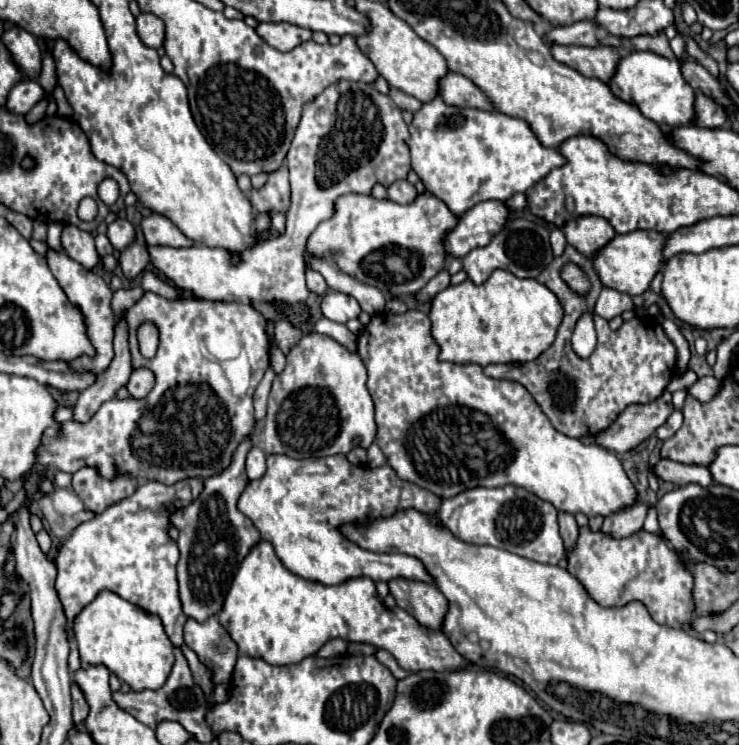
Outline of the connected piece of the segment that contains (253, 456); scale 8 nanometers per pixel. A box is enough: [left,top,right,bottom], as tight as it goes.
[247,447,265,481]

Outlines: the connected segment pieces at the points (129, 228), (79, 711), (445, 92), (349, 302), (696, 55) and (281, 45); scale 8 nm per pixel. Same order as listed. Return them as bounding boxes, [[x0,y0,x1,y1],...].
[[107,219,135,251],[71,683,89,725],[439,71,493,111],[321,289,361,323],[686,37,719,77],[257,23,303,51]]

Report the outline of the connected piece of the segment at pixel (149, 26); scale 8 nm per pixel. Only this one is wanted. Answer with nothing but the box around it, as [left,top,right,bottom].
[137,13,165,49]

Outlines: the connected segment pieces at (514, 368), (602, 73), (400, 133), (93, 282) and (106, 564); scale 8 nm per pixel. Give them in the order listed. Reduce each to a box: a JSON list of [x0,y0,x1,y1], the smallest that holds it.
[[485,245,677,439],[551,45,621,83],[151,81,409,305],[45,249,115,373],[55,479,201,647]]

